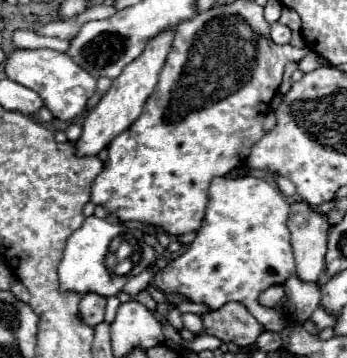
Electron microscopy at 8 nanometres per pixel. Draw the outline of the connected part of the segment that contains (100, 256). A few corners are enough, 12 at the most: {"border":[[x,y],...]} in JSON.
{"border":[[96,215],[68,237],[62,291],[112,297],[126,285],[106,267],[108,243],[130,229]]}

